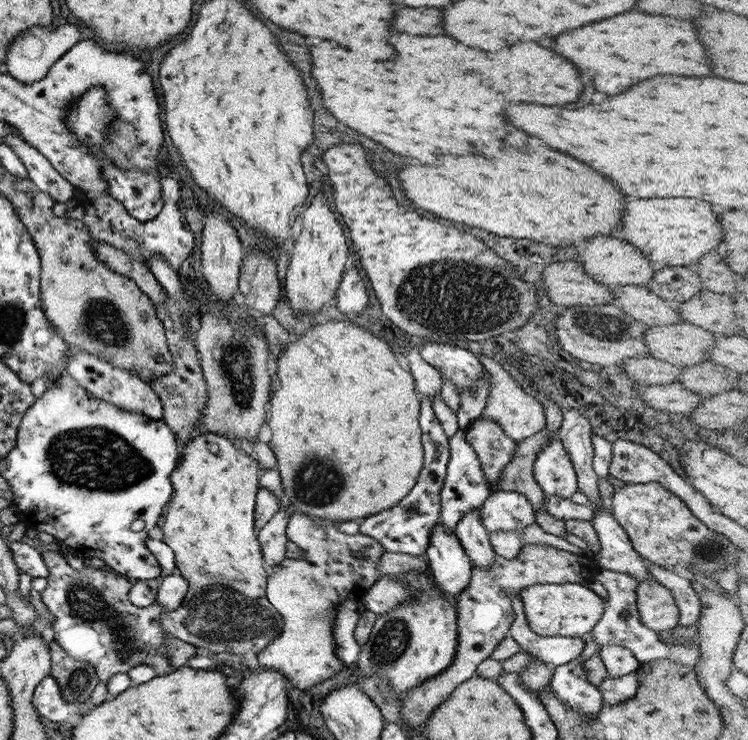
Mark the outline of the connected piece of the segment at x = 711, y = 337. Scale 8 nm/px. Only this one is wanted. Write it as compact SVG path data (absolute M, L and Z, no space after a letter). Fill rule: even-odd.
M681 321L667 326L651 326L644 332L644 343L649 348L649 356L665 362L673 362L675 366L691 366L695 362L707 360L707 348L716 340L717 335L700 326Z

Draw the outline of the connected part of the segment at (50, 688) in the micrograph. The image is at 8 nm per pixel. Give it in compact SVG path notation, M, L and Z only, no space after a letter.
M49 675L35 685L32 705L37 714L55 724L63 721L74 722L92 707L89 700L81 704L65 702L59 685Z

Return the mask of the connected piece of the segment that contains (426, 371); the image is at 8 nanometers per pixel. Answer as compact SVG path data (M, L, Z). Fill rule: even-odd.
M418 348L407 350L403 358L405 358L405 364L413 377L417 395L430 398L431 402L435 395L439 395L441 388L442 380L438 370L423 360Z

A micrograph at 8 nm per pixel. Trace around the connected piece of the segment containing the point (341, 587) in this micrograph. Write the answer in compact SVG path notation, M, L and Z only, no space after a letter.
M291 514L286 524L285 534L288 540L296 544L305 555L301 559L284 558L269 569L266 577L265 598L270 606L281 617L282 628L269 642L265 649L257 655L261 668L269 668L275 672L281 672L281 676L289 684L294 694L298 690L307 690L310 686L320 683L327 678L332 678L345 664L334 653L333 643L333 618L335 618L335 606L345 601L359 601L369 590L369 587L379 578L378 560L386 551L378 542L370 536L360 532L355 534L343 534L333 524L317 523L315 519L303 514Z

